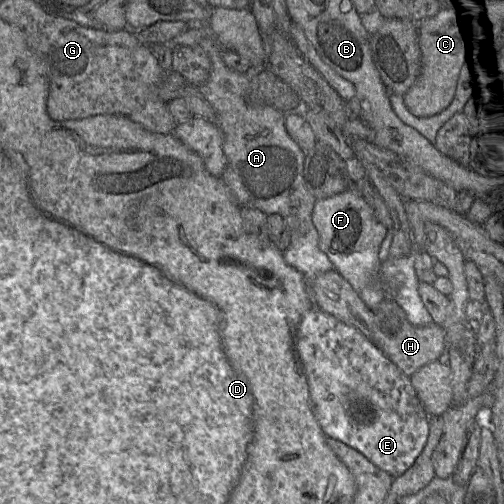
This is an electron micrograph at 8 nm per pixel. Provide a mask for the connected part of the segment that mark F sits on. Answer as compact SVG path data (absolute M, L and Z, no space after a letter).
M355 190L346 191L315 202L312 222L319 234L319 247L328 256L335 270L348 281L370 309L385 298L380 278L379 249L387 229L374 215L372 208Z

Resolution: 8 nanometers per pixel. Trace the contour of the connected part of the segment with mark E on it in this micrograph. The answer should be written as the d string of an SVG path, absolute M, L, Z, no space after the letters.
M317 307L310 309L299 324L297 349L308 381L310 407L326 437L359 451L392 477L407 471L426 445L430 423L410 377L358 329Z

